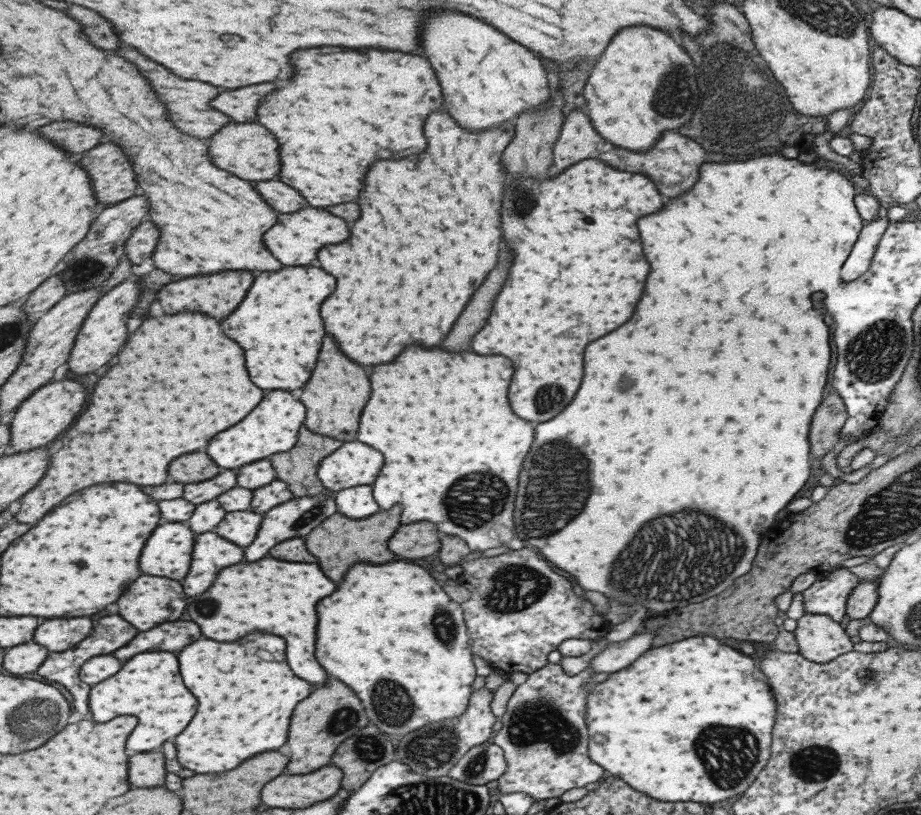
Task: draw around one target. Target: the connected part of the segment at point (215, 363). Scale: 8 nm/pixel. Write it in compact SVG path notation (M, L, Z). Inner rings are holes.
M199 312L145 318L137 330L129 332L125 346L117 354L117 364L113 364L107 374L99 378L85 410L61 436L61 448L50 455L41 482L37 482L19 499L21 510L15 514L15 520L35 524L65 496L91 484L129 482L137 486L159 486L165 482L165 470L173 458L205 446L213 434L237 424L243 416L247 416L261 398L263 392L247 378L243 350L221 332L217 320ZM113 380L119 396L111 394L115 388ZM175 396L181 396L183 404L175 404Z

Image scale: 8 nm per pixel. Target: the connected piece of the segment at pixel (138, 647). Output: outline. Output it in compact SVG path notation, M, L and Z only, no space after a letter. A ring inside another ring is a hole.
M181 620L165 622L147 632L139 632L133 640L129 640L129 644L113 652L113 656L125 662L133 654L139 654L139 652L149 652L149 650L175 652L175 650L181 650L185 644L191 644L193 640L199 640L199 638L201 638L201 632L197 624L193 622L181 622Z

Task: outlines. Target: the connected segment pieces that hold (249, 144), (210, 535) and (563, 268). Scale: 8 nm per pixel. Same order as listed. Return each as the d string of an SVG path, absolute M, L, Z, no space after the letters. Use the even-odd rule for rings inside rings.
M229 122L225 128L220 128L214 135L205 139L209 158L215 167L235 174L243 180L273 180L279 172L277 158L277 142L263 126L259 124L235 124Z
M214 531L196 534L194 542L189 572L185 574L181 584L187 596L205 592L211 586L215 572L243 560L243 550L217 536Z
M579 160L549 180L511 180L507 176L499 204L503 240L513 252L513 260L487 322L471 340L471 350L475 354L501 354L513 360L513 378L507 390L513 414L523 420L545 422L559 414L573 398L583 374L581 354L585 344L615 330L631 316L649 268L641 252L635 220L659 210L661 196L641 174L619 172L599 160Z

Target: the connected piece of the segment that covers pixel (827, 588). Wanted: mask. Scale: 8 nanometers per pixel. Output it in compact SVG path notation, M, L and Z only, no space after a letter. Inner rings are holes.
M839 567L826 578L814 581L802 591L803 608L807 614L827 615L835 622L841 622L846 614L846 598L858 585L857 576Z

